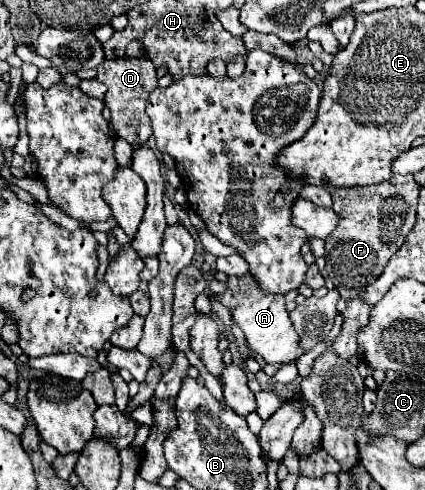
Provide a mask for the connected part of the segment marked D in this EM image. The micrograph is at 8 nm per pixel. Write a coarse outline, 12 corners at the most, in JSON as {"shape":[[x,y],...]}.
{"shape":[[150,58],[96,68],[106,84],[110,128],[132,148],[150,136],[144,112],[158,86]]}

